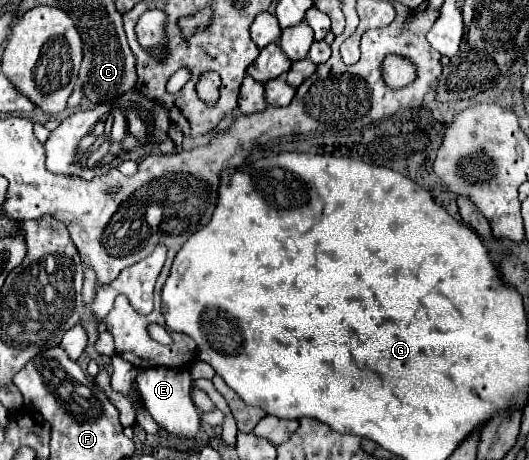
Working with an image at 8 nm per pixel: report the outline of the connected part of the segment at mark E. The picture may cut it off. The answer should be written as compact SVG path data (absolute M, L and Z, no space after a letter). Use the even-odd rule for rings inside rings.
M141 368L137 374L137 388L143 400L143 406L149 410L149 414L155 418L155 422L169 432L169 436L193 442L199 434L201 420L199 420L199 410L195 408L191 400L191 376L189 370L173 370L173 368ZM185 428L185 430L181 430ZM187 436L187 438L183 438Z

